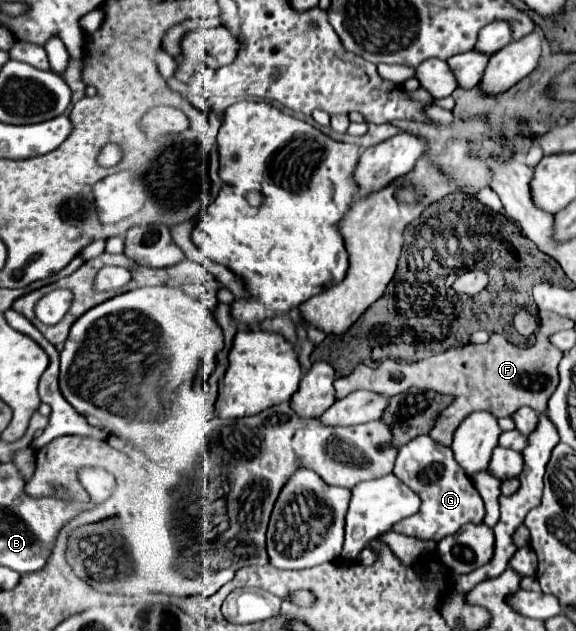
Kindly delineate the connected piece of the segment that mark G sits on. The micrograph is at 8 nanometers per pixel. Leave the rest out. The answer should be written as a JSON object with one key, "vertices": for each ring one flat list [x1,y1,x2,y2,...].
{"vertices":[[428,434,418,436,410,440,406,446,400,448,394,474,410,486,422,500,420,512,416,516,410,516,394,526,394,532,416,536,422,540,442,540,444,536,456,534,460,526,472,522,480,524,484,520,484,502,470,482,468,474,462,472,462,466,454,460,454,452,448,446,442,446,434,442]]}

